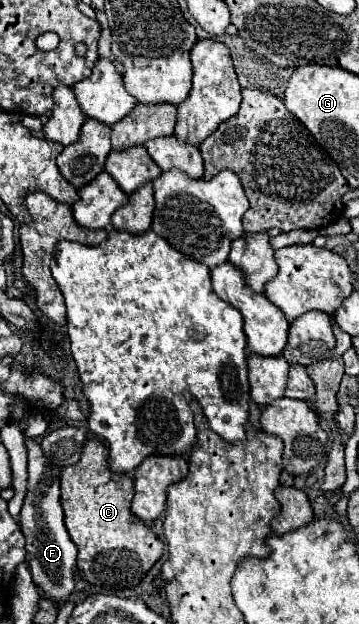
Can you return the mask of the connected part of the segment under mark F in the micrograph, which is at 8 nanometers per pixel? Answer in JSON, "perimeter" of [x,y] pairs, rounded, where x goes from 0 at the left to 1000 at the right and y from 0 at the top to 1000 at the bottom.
{"perimeter":[[[67,699],[67,712],[78,721],[78,792],[67,798],[61,811],[61,853],[72,859],[72,897],[84,904],[84,917],[95,933],[117,942],[123,955],[156,965],[184,965],[189,952],[206,942],[201,910],[212,904],[212,875],[189,859],[189,849],[178,843],[178,824],[167,811],[167,750],[139,744],[111,712],[95,702]]]}

